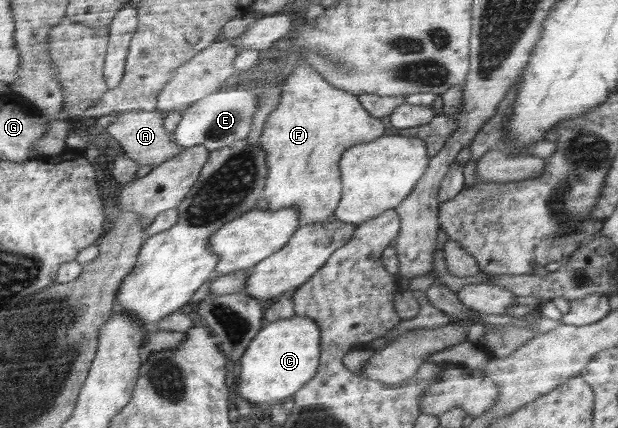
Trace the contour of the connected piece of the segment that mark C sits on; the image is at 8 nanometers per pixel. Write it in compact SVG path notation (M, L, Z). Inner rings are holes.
M293 316L285 320L265 323L253 337L241 357L240 380L235 395L251 401L254 408L267 412L269 407L286 400L314 378L322 354L319 325L313 318Z

